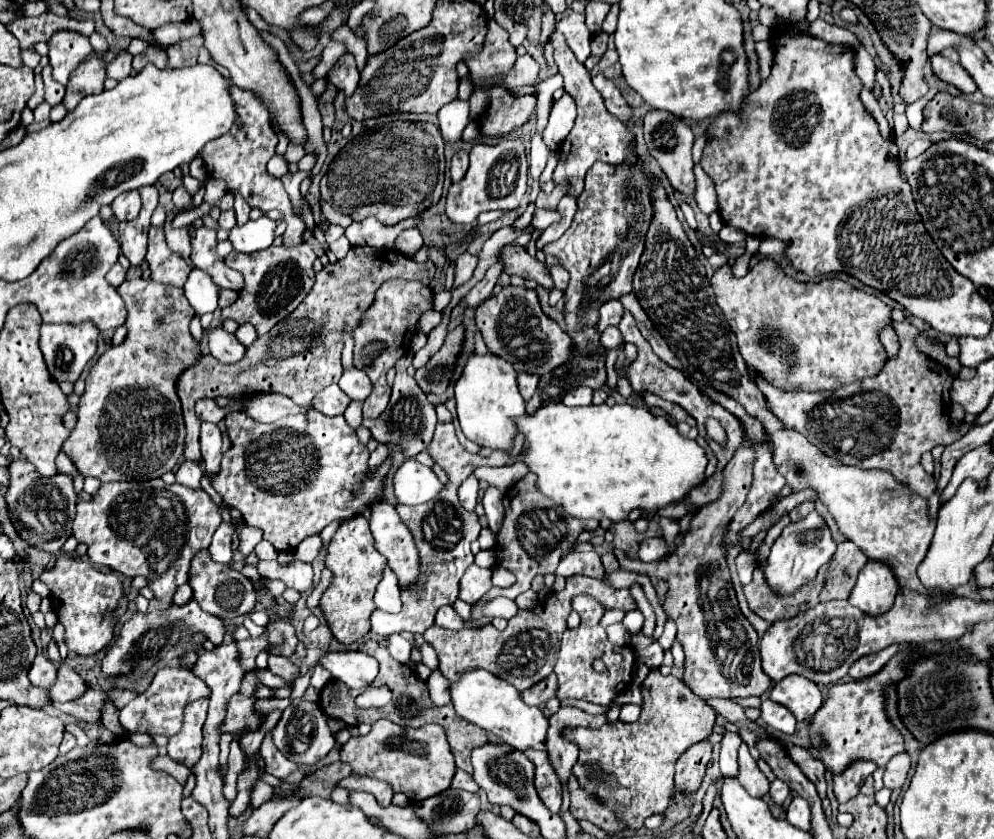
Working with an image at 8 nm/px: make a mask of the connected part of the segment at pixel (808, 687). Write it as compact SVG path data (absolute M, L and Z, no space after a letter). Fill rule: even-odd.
M789 675L775 683L771 689L771 699L779 705L785 705L797 717L797 721L813 717L823 705L819 687L801 675Z

